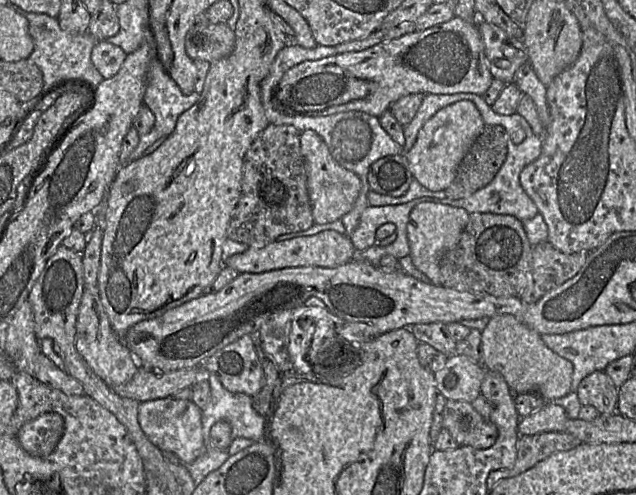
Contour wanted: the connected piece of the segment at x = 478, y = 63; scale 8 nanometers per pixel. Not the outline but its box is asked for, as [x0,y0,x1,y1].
[272,16,492,117]

